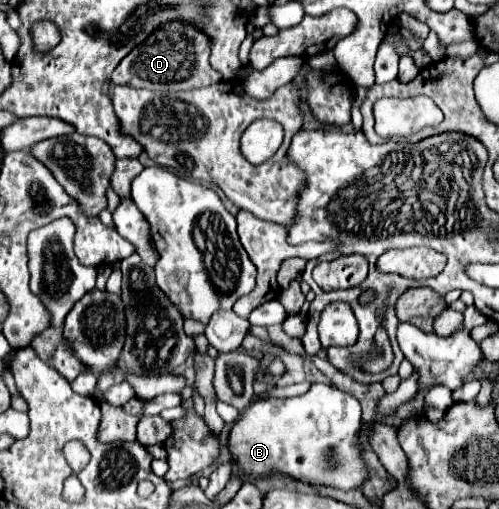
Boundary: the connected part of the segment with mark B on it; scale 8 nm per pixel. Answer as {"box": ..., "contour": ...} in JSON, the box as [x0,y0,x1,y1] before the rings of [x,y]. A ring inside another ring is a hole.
{"box":[229,383,367,489],"contour":[[[313,383],[305,395],[291,399],[263,399],[245,409],[243,417],[233,425],[229,435],[229,449],[235,463],[253,477],[267,477],[271,471],[307,481],[313,485],[333,485],[339,489],[359,489],[367,479],[367,467],[361,461],[361,447],[357,447],[357,431],[361,427],[359,401],[337,387]]]}

